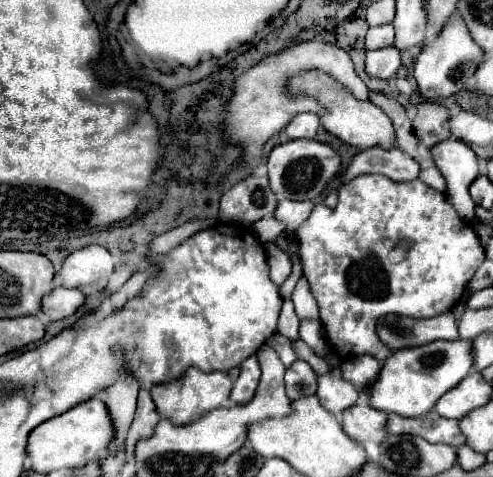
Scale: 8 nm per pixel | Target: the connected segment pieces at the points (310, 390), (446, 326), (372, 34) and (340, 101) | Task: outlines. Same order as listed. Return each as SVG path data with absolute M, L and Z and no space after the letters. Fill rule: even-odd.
M297 359L287 371L285 371L285 389L287 397L291 401L307 395L315 395L317 391L317 375L309 367L309 363Z
M451 311L431 319L409 319L409 317L387 315L377 321L377 335L393 351L403 347L425 345L437 339L453 341L459 337L457 323L453 323Z
M379 25L371 27L365 37L365 47L367 49L381 49L381 47L391 47L395 39L395 29L393 25Z
M311 69L311 71L299 71L297 75L293 75L287 83L289 95L297 97L297 95L309 95L313 99L317 99L321 103L321 107L325 109L321 123L323 127L333 133L335 137L339 137L341 141L359 147L359 149L369 149L375 145L381 145L385 149L395 145L395 131L393 131L393 123L391 119L383 113L383 109L379 109L375 103L371 103L369 99L361 101L357 99L347 87L341 87L341 83L337 83L331 75L325 75L323 71Z

